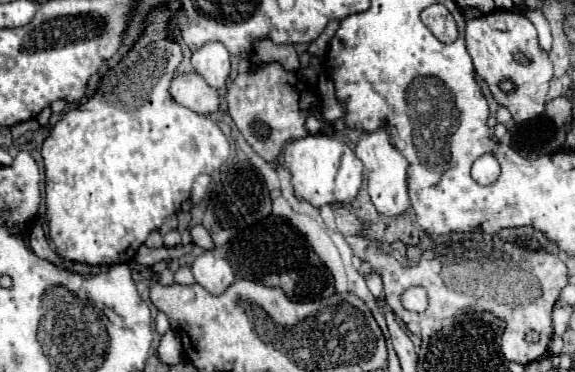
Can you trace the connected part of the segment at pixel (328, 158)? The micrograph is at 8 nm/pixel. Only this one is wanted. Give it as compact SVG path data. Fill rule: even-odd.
M307 135L291 141L283 151L283 165L291 171L295 195L307 199L315 207L327 203L349 203L357 197L363 183L363 163L355 157L353 149L331 135Z

